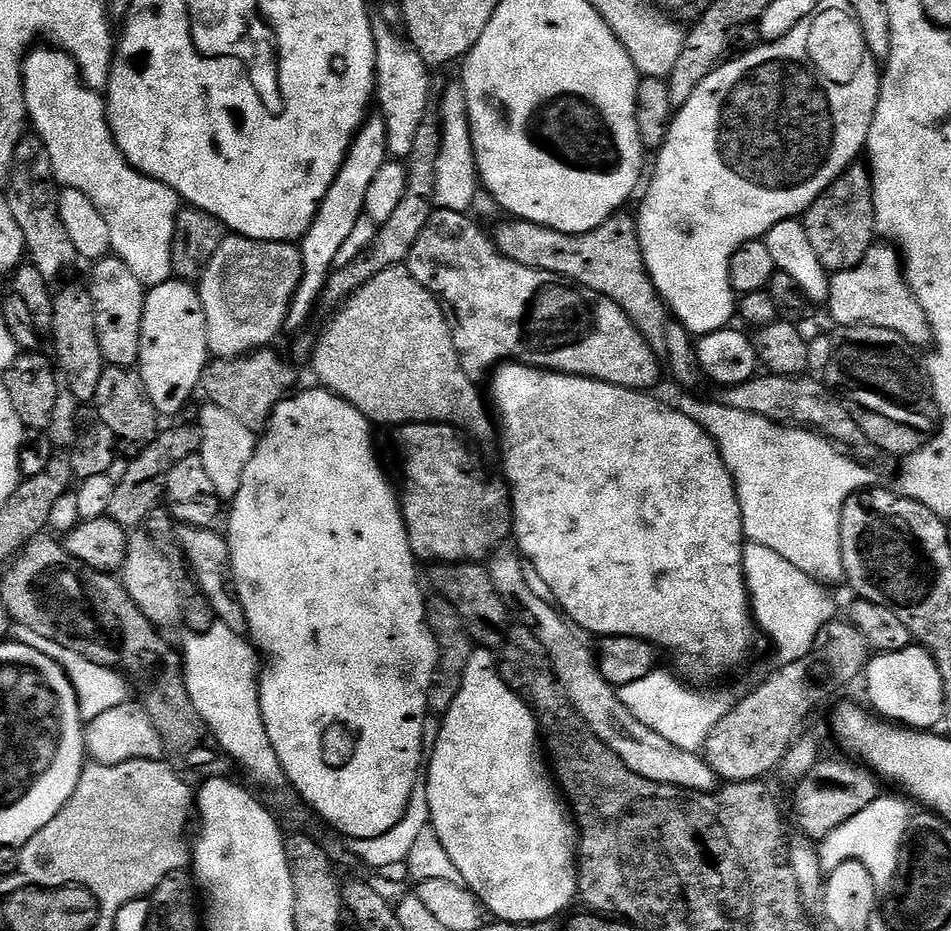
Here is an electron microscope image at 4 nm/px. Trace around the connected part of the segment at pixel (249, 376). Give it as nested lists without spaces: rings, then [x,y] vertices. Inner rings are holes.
[[[265,346],[254,352],[247,352],[244,356],[216,358],[204,369],[202,392],[208,395],[207,399],[222,410],[230,410],[230,414],[234,414],[238,422],[257,434],[263,433],[272,418],[272,411],[287,400],[297,387],[295,370],[272,350]]]

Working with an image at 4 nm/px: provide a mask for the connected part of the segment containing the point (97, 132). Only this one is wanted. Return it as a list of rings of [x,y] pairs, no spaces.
[[[55,46],[40,47],[33,47],[24,57],[24,101],[28,107],[31,127],[36,127],[35,135],[50,154],[57,185],[86,194],[86,198],[90,198],[90,202],[98,206],[98,214],[102,214],[102,218],[106,218],[106,226],[110,226],[112,252],[122,262],[126,262],[130,270],[134,270],[143,284],[151,286],[173,279],[176,217],[182,211],[180,195],[161,180],[143,176],[124,157],[116,139],[112,137],[112,127],[108,125],[105,97],[97,89],[84,83],[75,58]]]

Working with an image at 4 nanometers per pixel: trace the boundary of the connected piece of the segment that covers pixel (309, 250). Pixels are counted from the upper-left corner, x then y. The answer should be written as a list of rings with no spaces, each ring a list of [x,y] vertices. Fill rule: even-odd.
[[[372,114],[364,121],[364,125],[357,130],[352,145],[348,147],[346,158],[330,186],[326,190],[326,198],[318,206],[318,214],[310,226],[310,230],[299,241],[298,247],[302,254],[304,273],[298,290],[292,295],[292,304],[288,308],[287,327],[300,328],[312,316],[316,304],[321,303],[324,294],[324,284],[328,280],[329,272],[333,271],[338,250],[342,250],[342,242],[354,231],[354,226],[361,216],[365,215],[366,194],[373,185],[378,170],[390,160],[387,148],[387,126],[380,114]]]

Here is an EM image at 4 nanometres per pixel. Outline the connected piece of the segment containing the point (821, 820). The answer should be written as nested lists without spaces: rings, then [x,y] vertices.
[[[821,759],[811,772],[805,774],[795,785],[796,793],[792,796],[792,812],[796,815],[796,824],[813,842],[825,840],[831,832],[838,830],[842,822],[862,814],[870,802],[880,799],[881,781],[867,767],[851,759]]]

